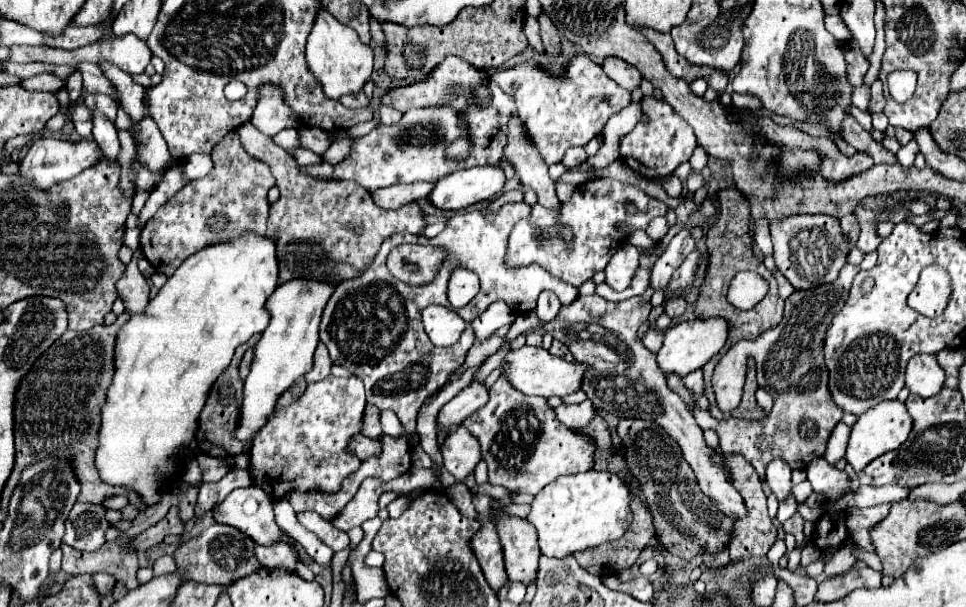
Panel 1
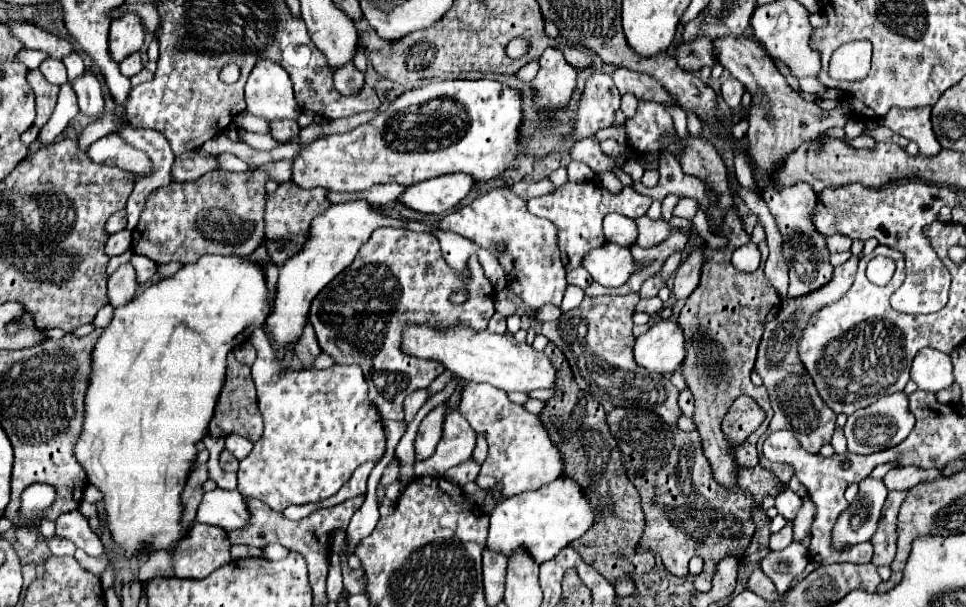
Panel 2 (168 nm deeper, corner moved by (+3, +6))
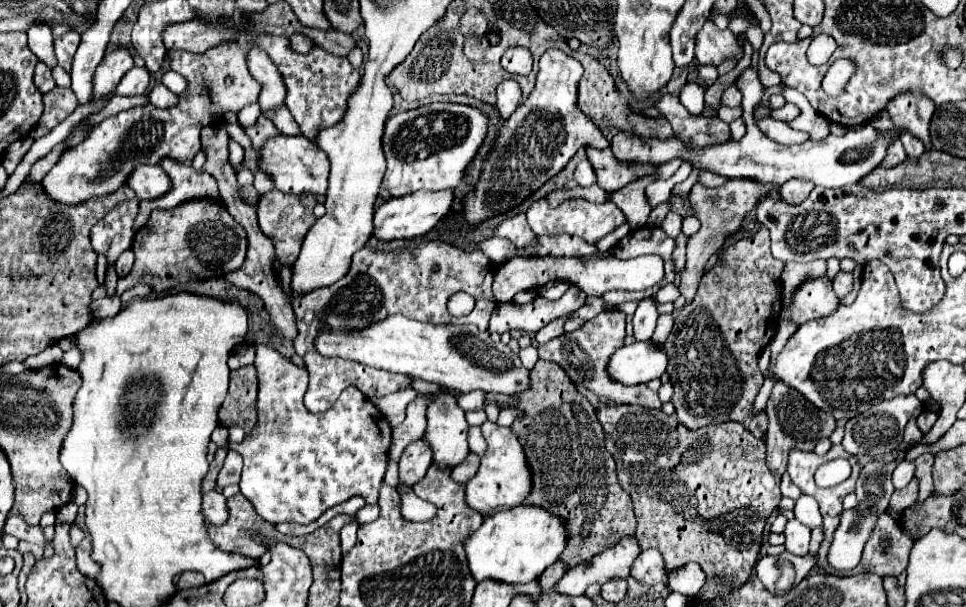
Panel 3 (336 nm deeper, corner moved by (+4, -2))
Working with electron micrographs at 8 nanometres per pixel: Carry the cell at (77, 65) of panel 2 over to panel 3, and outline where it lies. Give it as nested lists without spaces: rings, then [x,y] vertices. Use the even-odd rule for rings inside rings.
[[[69,31],[67,35],[59,37],[59,41],[55,41],[55,55],[57,55],[57,65],[63,67],[65,71],[71,71],[71,63],[73,63],[73,55],[77,51],[77,45],[81,41],[81,35],[77,31]]]

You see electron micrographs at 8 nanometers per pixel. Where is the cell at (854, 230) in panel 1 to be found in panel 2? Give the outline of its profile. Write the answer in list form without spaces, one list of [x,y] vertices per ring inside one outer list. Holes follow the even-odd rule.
[[[832,235],[828,241],[828,251],[830,253],[840,253],[840,251],[850,251],[850,245],[852,245],[852,239],[850,237],[844,237],[844,235]]]

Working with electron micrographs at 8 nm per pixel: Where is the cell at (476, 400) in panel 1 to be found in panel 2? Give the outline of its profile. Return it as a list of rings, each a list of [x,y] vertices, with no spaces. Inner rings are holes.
[[[446,403],[438,405],[420,423],[420,429],[418,429],[418,435],[416,435],[416,441],[414,441],[416,461],[424,461],[434,453],[434,449],[436,449],[440,437],[442,437],[442,421],[444,421],[446,411],[448,411]]]

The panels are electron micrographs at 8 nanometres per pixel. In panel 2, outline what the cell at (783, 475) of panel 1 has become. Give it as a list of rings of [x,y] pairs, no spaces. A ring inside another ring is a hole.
[[[790,489],[782,491],[782,493],[776,497],[776,509],[778,509],[778,513],[780,513],[786,521],[794,521],[800,505],[802,505],[802,499],[800,499],[794,491],[790,491]]]

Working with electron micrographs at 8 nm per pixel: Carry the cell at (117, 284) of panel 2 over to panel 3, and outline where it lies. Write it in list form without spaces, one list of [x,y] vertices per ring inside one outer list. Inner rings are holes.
[[[123,251],[115,263],[115,269],[117,269],[117,275],[119,277],[125,277],[131,273],[131,267],[133,267],[133,253],[131,251]]]

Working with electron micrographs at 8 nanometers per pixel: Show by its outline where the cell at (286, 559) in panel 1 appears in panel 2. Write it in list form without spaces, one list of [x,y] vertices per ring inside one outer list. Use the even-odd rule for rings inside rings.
[[[232,545],[230,555],[232,555],[232,559],[244,559],[244,557],[262,557],[262,549],[248,547],[248,545]]]

